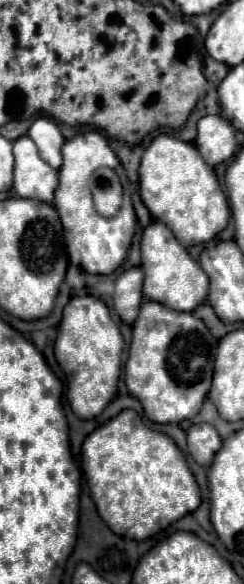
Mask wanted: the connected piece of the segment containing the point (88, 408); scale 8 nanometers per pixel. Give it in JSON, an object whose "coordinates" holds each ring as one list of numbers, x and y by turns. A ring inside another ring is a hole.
{"coordinates":[[74,297,64,307,58,339,54,345,56,361,68,377,68,401,80,419,98,417,114,399,120,379,120,355,124,339,118,325,112,321,108,307,96,297]]}

